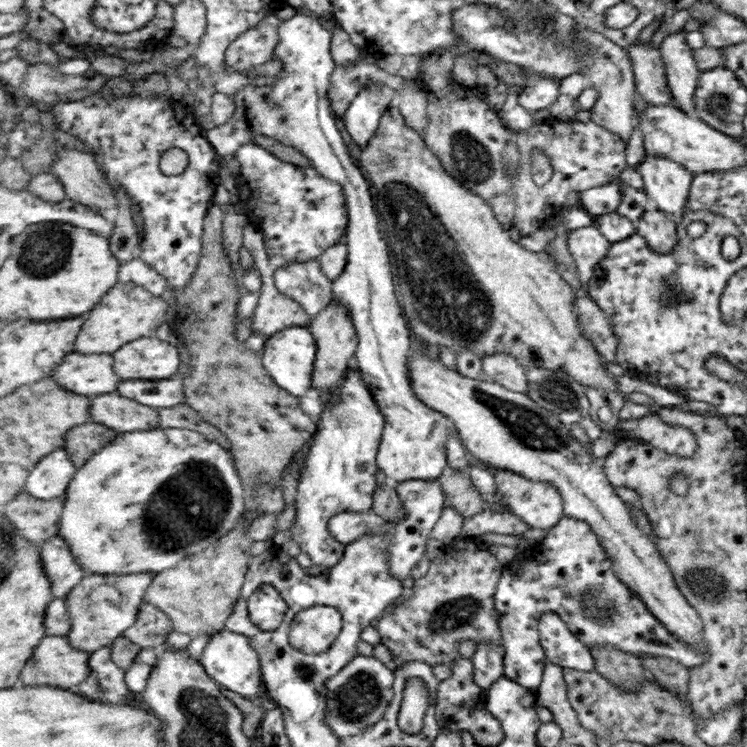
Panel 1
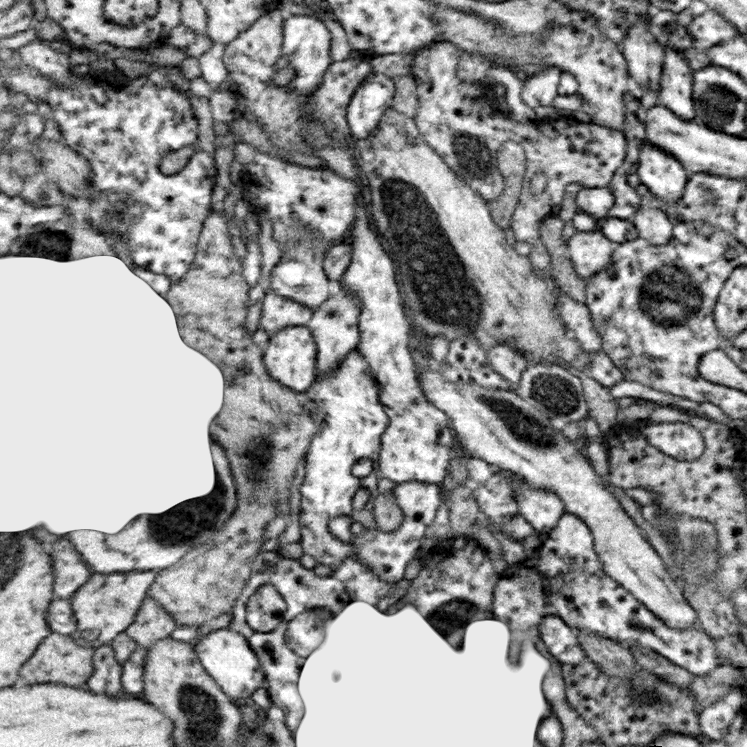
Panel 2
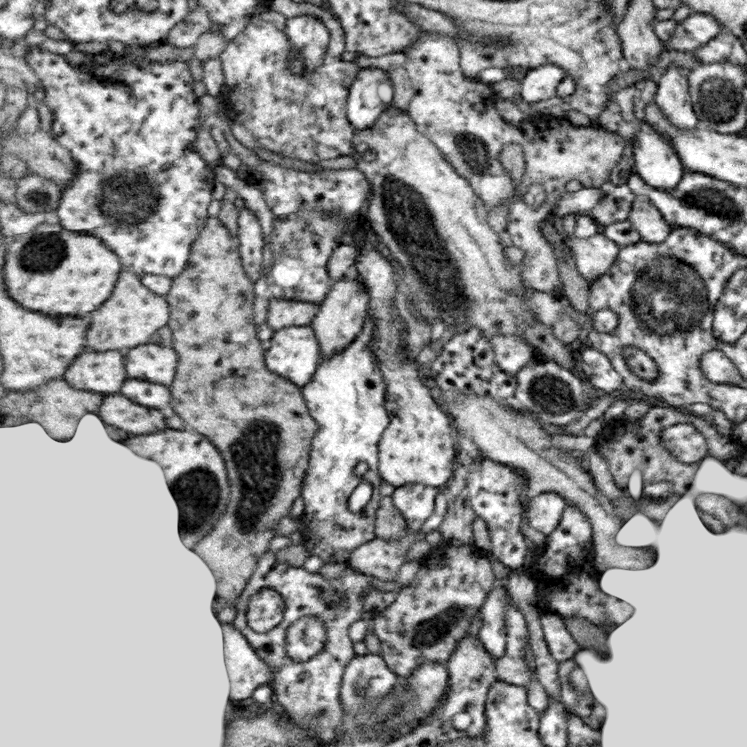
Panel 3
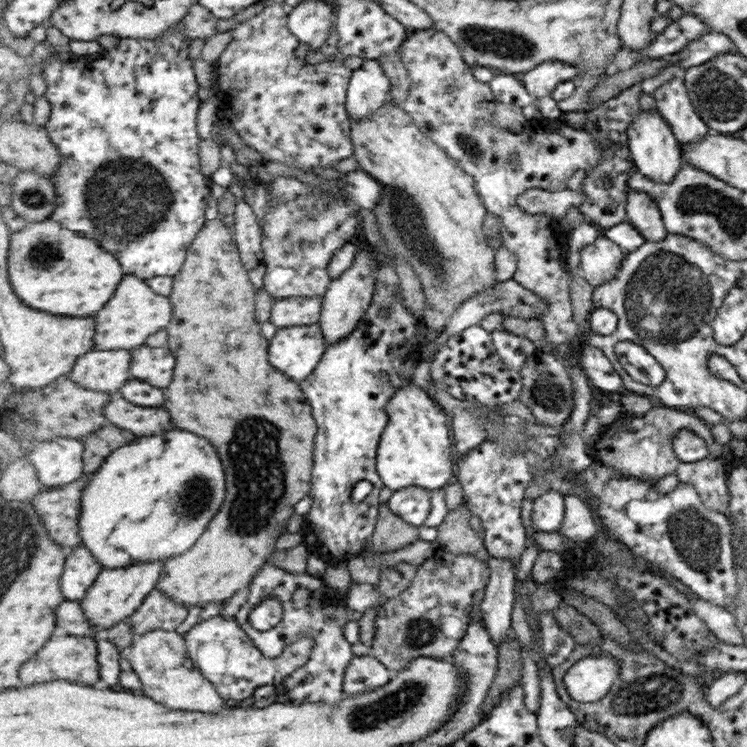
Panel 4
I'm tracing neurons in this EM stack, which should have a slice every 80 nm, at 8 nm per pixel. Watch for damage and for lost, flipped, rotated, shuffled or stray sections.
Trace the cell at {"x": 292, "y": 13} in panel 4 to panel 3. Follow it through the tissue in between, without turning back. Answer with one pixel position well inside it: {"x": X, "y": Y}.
{"x": 309, "y": 35}

